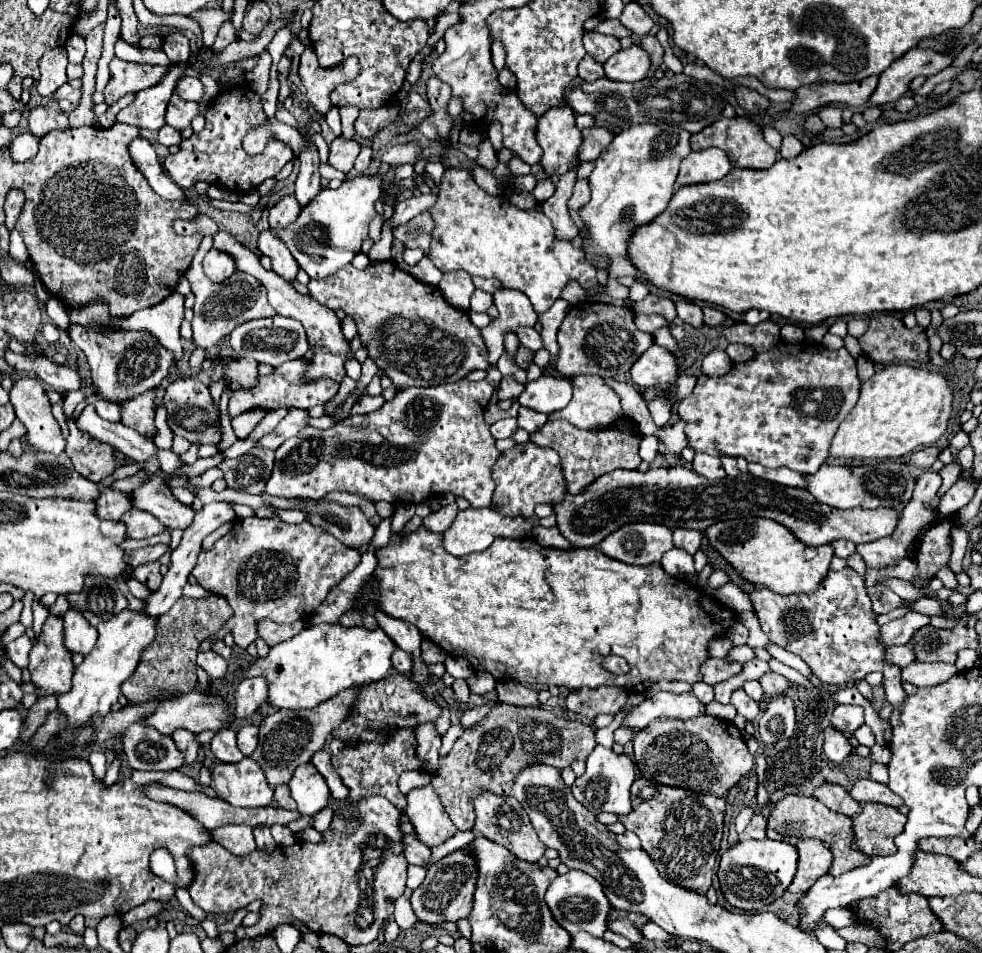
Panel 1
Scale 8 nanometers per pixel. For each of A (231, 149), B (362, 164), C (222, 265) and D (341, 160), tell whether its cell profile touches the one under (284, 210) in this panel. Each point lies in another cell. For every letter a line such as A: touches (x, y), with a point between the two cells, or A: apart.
A: apart
B: apart
C: apart
D: apart

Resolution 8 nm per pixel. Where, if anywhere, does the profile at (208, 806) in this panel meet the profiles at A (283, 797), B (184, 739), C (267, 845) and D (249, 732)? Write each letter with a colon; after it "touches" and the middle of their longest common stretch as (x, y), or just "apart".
A: touches (284, 808)
B: apart
C: touches (262, 825)
D: apart

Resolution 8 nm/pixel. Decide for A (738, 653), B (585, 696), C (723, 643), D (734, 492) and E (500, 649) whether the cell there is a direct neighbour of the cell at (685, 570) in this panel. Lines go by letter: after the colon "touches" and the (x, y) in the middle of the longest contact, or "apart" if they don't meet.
A: apart
B: apart
C: apart
D: apart
E: touches (671, 574)

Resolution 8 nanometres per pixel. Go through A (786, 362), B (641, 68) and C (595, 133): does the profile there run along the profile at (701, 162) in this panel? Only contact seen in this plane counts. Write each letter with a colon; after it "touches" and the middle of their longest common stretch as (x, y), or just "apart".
A: apart
B: apart
C: apart

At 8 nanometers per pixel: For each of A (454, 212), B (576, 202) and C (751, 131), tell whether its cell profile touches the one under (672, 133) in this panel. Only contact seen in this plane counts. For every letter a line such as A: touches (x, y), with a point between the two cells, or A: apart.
A: touches (586, 259)
B: touches (590, 195)
C: touches (689, 142)

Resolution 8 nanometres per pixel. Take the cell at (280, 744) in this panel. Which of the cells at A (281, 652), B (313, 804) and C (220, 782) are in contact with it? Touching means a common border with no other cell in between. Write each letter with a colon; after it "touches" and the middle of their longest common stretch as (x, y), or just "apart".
A: touches (312, 707)
B: touches (296, 769)
C: touches (262, 770)

